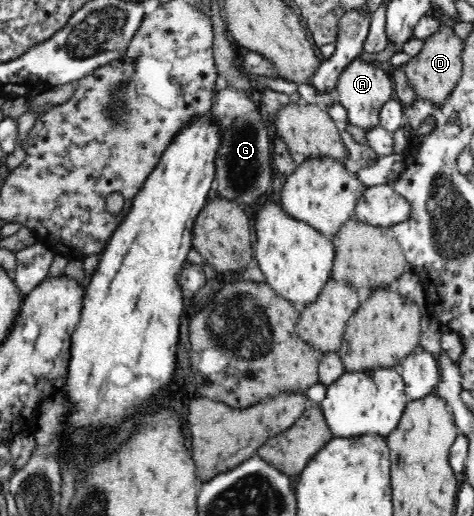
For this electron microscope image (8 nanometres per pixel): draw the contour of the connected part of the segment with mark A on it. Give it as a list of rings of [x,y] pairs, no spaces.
[[[361,55],[354,58],[337,79],[334,91],[338,94],[340,104],[347,109],[348,120],[363,130],[379,126],[379,111],[392,98],[395,98],[394,81],[390,70],[375,66],[374,60],[368,60]]]

